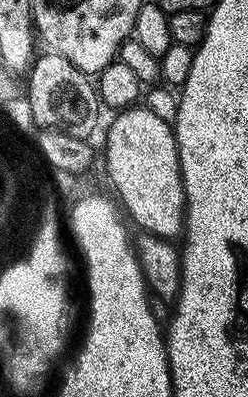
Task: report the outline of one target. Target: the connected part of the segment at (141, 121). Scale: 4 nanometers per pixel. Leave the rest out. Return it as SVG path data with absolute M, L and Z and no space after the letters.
M144 107L125 108L114 117L105 133L105 169L116 200L142 234L180 238L185 227L185 188L174 126Z

